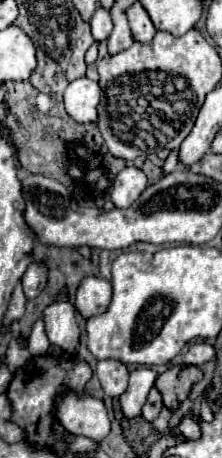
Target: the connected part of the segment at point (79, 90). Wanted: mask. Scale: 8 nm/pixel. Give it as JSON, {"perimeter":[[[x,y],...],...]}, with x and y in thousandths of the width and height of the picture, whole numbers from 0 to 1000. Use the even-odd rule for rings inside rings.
{"perimeter":[[[351,170],[306,183],[288,201],[297,245],[342,266],[432,266],[441,262],[441,227],[459,197],[441,179],[405,170]]]}

